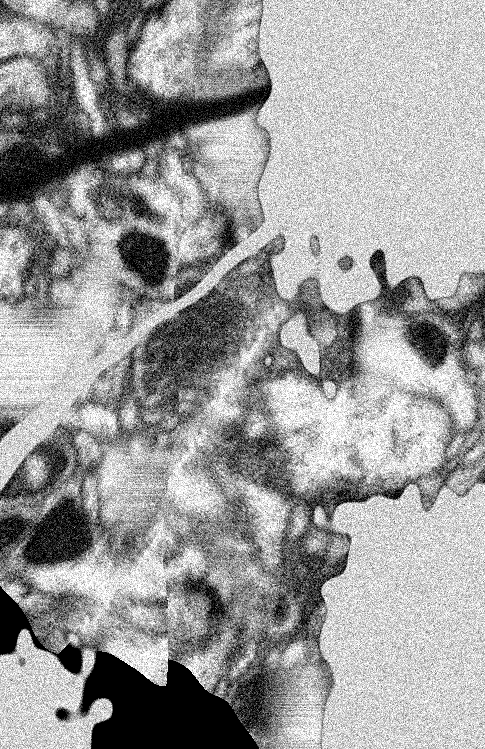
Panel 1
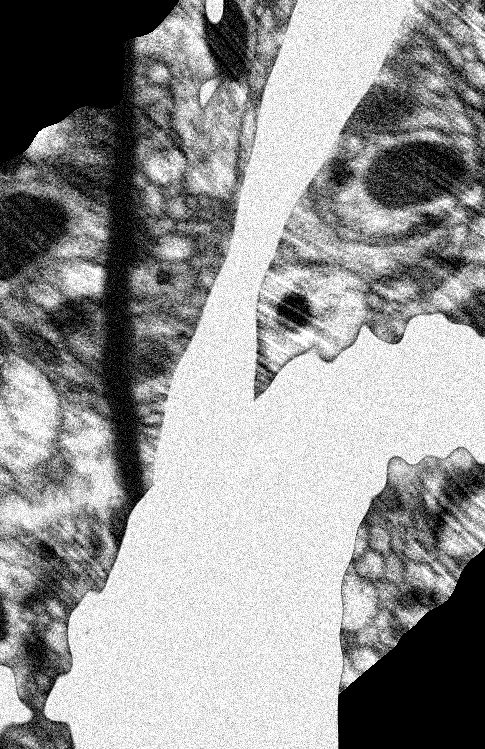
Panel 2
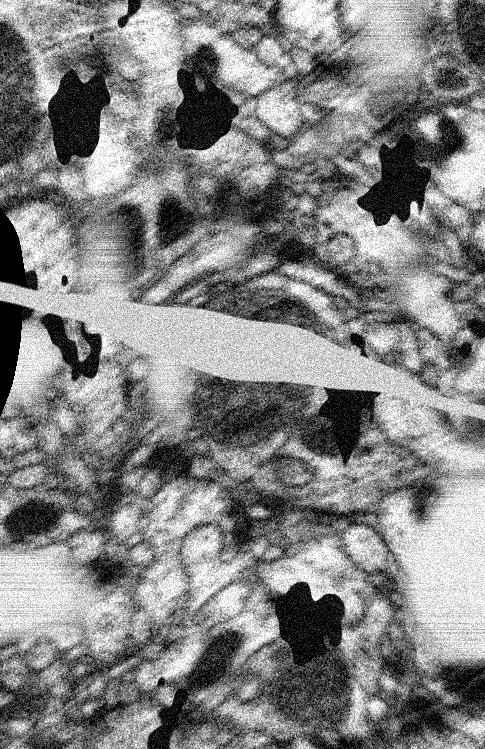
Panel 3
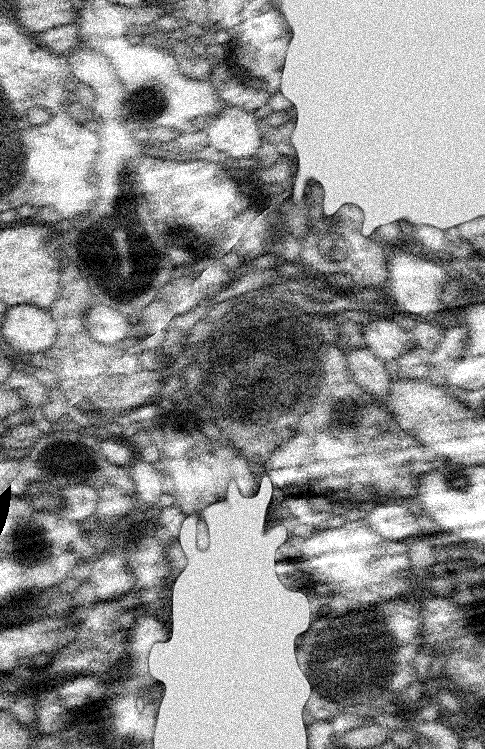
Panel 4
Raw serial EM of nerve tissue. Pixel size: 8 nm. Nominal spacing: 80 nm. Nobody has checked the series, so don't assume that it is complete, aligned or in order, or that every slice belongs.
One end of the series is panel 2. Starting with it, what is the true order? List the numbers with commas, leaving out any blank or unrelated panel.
2, 1, 4, 3

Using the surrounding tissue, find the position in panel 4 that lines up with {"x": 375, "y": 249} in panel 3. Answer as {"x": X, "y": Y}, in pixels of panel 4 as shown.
{"x": 372, "y": 247}

